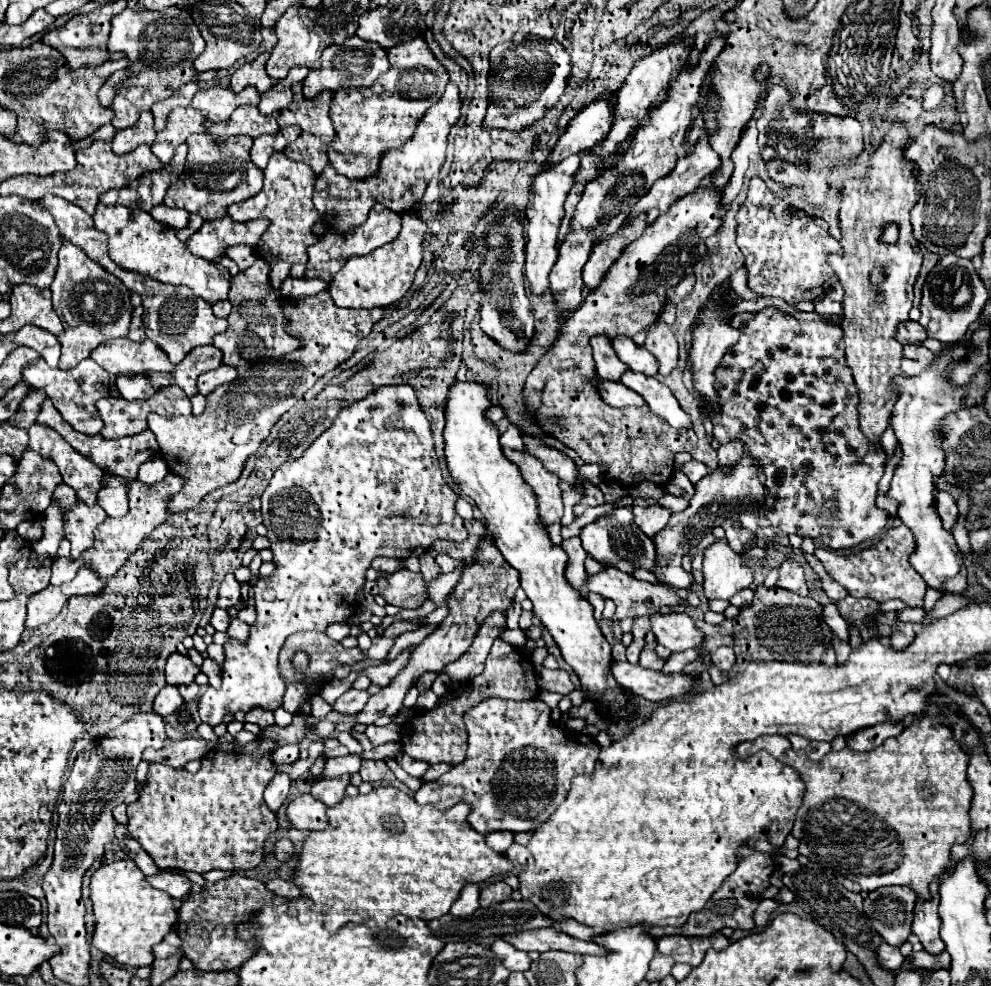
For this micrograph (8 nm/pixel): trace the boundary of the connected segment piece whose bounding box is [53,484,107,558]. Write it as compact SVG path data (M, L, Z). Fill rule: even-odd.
M61 484L53 494L65 512L65 536L71 542L71 558L79 558L79 554L93 544L93 530L101 520L105 520L105 512L99 506L85 506L75 500L75 494L67 484Z

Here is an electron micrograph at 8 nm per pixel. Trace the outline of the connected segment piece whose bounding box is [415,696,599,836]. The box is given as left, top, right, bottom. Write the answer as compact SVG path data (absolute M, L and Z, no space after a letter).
M487 698L467 710L463 714L463 722L467 728L467 754L465 760L453 766L449 772L439 776L433 782L425 782L419 792L415 792L415 800L419 804L433 804L439 810L453 806L455 802L467 802L471 806L471 814L467 822L473 830L487 836L495 830L509 830L509 832L525 832L537 830L541 824L549 820L549 816L557 810L557 806L565 800L571 780L577 774L593 772L599 744L595 738L575 732L563 730L563 726L555 726L551 716L551 708L539 698L531 700L501 700L501 698Z

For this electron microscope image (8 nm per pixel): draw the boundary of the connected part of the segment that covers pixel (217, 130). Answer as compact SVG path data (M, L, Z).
M241 106L237 108L229 120L225 122L207 122L203 124L205 134L213 140L229 140L237 134L249 134L251 138L257 138L261 134L275 134L279 130L279 124L273 114L261 116L255 106Z

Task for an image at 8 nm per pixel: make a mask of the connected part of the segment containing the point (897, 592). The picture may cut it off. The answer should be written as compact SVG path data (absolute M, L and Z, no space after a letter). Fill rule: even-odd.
M901 524L897 528L887 530L887 534L881 540L877 540L871 548L861 550L859 554L843 556L843 554L833 552L829 548L817 548L815 556L821 560L827 574L835 582L845 586L849 590L849 594L853 594L857 598L871 596L877 602L885 602L885 600L891 600L891 598L901 598L911 608L915 608L915 606L923 606L923 596L925 596L927 584L907 562L909 552L913 552L913 534L909 532L909 528L905 528Z

